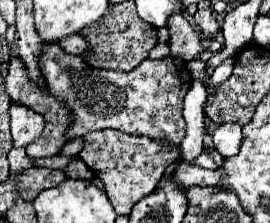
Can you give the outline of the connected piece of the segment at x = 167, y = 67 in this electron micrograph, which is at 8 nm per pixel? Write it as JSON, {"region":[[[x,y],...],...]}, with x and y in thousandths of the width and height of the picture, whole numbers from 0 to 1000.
{"region":[[[163,193],[148,318],[163,318],[178,399],[267,489],[267,570],[252,578],[252,623],[393,570],[489,605],[548,605],[563,623],[622,623],[637,650],[667,650],[689,605],[674,453],[711,381],[711,345],[681,265],[541,265],[474,327],[356,318],[304,283],[296,256],[237,238],[215,193]]]}

